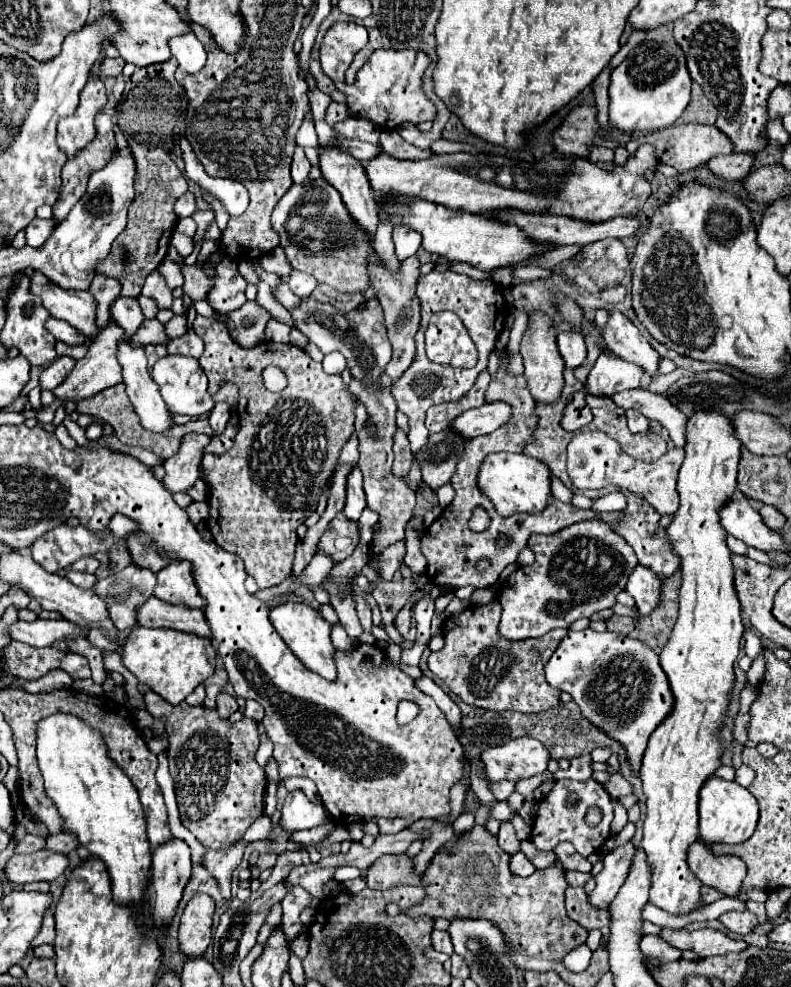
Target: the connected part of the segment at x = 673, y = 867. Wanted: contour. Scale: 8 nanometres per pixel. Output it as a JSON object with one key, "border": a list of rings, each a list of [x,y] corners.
{"border":[[[697,411],[687,423],[687,445],[685,445],[685,461],[679,469],[679,483],[677,491],[681,497],[681,505],[673,515],[671,525],[665,529],[669,545],[673,553],[679,557],[679,571],[681,571],[681,593],[679,593],[679,617],[673,627],[673,633],[667,645],[661,651],[661,667],[669,677],[671,691],[675,695],[675,705],[669,717],[657,727],[657,731],[649,739],[649,747],[643,757],[641,767],[641,781],[643,781],[643,795],[647,805],[645,817],[645,835],[643,847],[649,857],[649,865],[653,871],[651,889],[649,889],[649,903],[661,907],[671,915],[687,915],[691,911],[701,909],[701,881],[687,865],[687,849],[697,841],[697,805],[699,805],[699,791],[703,783],[721,767],[723,745],[719,741],[719,731],[727,717],[729,707],[729,693],[735,685],[733,663],[739,655],[739,641],[743,637],[743,621],[741,621],[741,605],[737,599],[737,591],[733,587],[733,565],[731,565],[731,551],[727,549],[727,531],[721,525],[719,511],[725,501],[731,501],[737,489],[737,465],[741,455],[741,443],[737,443],[729,417],[715,413],[715,411]]]}

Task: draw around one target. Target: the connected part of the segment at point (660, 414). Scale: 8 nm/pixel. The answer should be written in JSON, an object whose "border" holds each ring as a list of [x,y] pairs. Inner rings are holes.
{"border":[[[627,389],[623,393],[617,393],[613,401],[623,409],[637,409],[647,419],[659,421],[663,427],[667,427],[669,437],[675,441],[677,447],[685,445],[685,417],[677,407],[673,407],[663,395],[651,393],[647,389]]]}

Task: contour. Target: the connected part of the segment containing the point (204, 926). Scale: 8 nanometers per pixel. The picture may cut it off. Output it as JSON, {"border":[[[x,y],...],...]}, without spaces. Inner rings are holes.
{"border":[[[197,893],[189,901],[185,913],[181,915],[179,925],[179,949],[189,957],[203,957],[207,945],[211,943],[211,925],[213,925],[215,903],[209,895]]]}

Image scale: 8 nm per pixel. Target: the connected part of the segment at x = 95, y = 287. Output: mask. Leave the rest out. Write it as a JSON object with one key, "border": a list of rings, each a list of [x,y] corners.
{"border":[[[95,273],[89,291],[97,301],[97,327],[101,331],[109,323],[109,305],[119,297],[121,285],[117,283],[117,279],[109,279],[101,273]]]}

